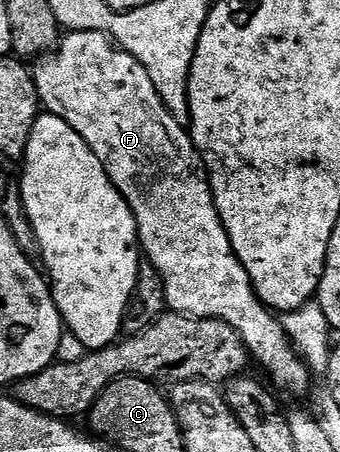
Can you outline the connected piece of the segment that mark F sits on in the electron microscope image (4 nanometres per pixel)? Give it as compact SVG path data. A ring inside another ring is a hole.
M75 30L67 33L59 41L53 52L39 57L33 63L32 73L34 75L34 83L38 89L39 103L49 113L63 118L89 144L92 152L96 152L100 164L104 164L104 168L108 172L108 176L112 180L114 187L122 193L124 200L129 204L130 210L133 212L134 219L136 220L141 253L157 268L164 280L167 307L175 314L189 314L191 318L215 318L221 322L227 322L239 334L242 341L246 343L246 348L250 352L251 359L255 363L258 361L262 364L263 368L270 373L271 380L280 389L291 390L294 394L304 393L310 386L310 378L312 379L311 371L308 369L302 354L294 349L294 344L290 341L290 337L286 335L286 330L282 326L281 321L258 299L258 293L255 292L254 285L250 282L248 272L240 264L238 257L234 255L234 249L228 240L228 232L220 220L218 209L214 203L214 193L210 191L210 179L206 173L206 166L202 162L202 156L198 153L198 149L195 148L194 140L190 137L187 127L175 120L170 109L164 104L164 100L156 92L156 84L152 84L152 76L148 76L144 64L140 64L140 60L136 60L128 51L115 45L105 34L98 34L95 30Z

